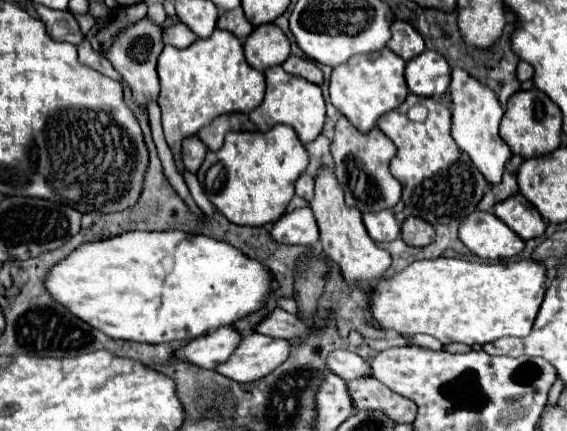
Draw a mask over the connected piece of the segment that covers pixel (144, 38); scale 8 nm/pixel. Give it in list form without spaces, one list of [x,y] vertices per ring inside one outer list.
[[[143,16],[141,20],[127,24],[113,38],[113,44],[105,50],[107,60],[123,76],[123,80],[133,90],[137,102],[141,102],[141,104],[145,104],[149,98],[157,98],[157,94],[159,94],[159,78],[155,72],[155,64],[157,64],[157,58],[159,58],[163,46],[165,46],[163,44],[163,28],[159,24],[155,24],[149,16]]]

